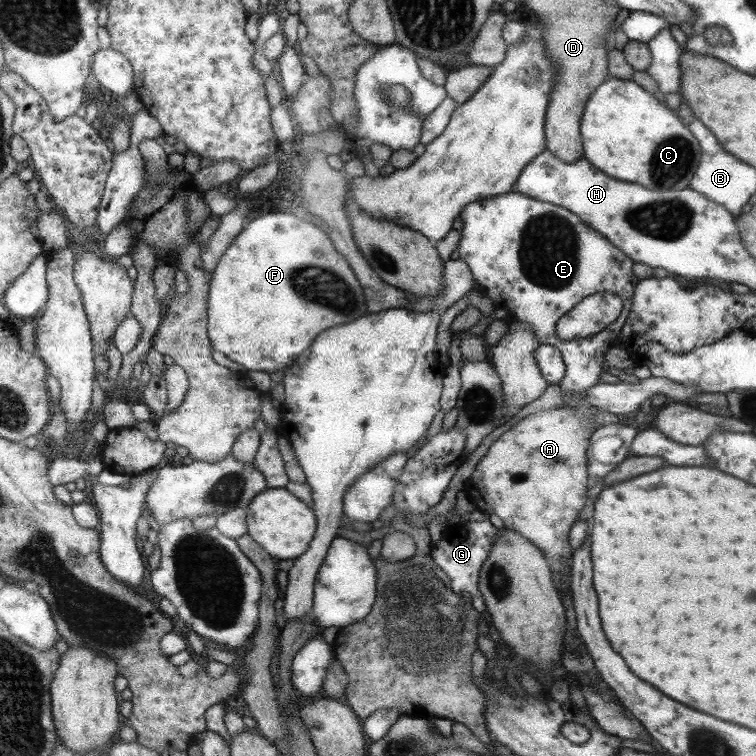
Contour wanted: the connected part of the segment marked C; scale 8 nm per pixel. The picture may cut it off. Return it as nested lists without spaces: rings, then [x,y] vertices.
[[[608,78],[608,80],[604,81],[604,84],[600,85],[596,92],[592,93],[590,100],[587,102],[586,112],[583,114],[583,124],[582,124],[582,132],[584,136],[584,150],[588,150],[588,154],[583,154],[586,156],[586,159],[590,161],[595,167],[599,167],[601,171],[604,171],[604,174],[611,176],[615,179],[621,179],[626,182],[632,183],[640,183],[640,186],[649,187],[652,190],[682,190],[688,188],[688,184],[690,184],[690,180],[692,180],[692,176],[694,176],[694,172],[696,172],[696,168],[698,168],[698,164],[702,164],[700,162],[700,156],[702,156],[702,152],[700,152],[700,146],[698,146],[698,140],[690,134],[690,130],[686,128],[686,126],[682,126],[680,124],[680,120],[678,120],[679,116],[676,116],[672,110],[668,110],[666,106],[662,106],[652,94],[648,94],[644,88],[640,88],[635,81],[631,79],[619,79],[619,78]]]

